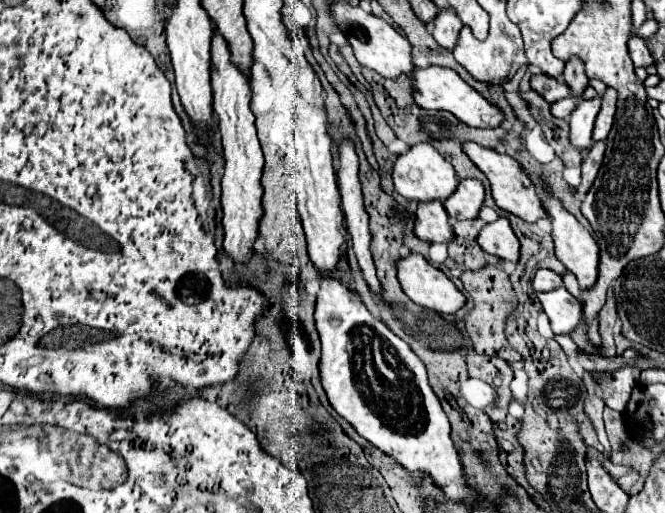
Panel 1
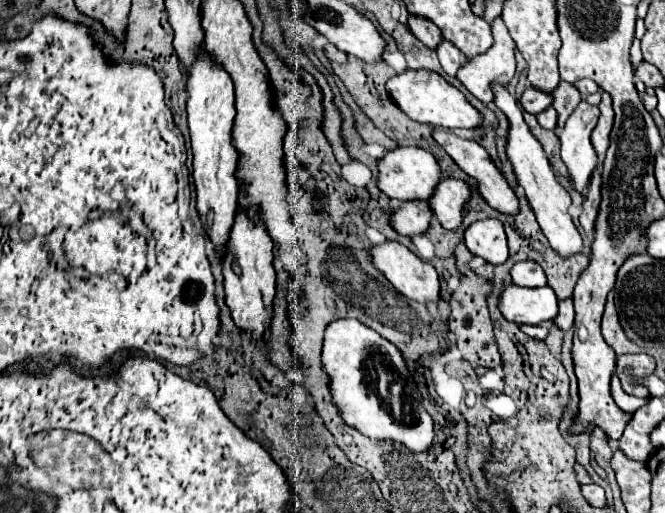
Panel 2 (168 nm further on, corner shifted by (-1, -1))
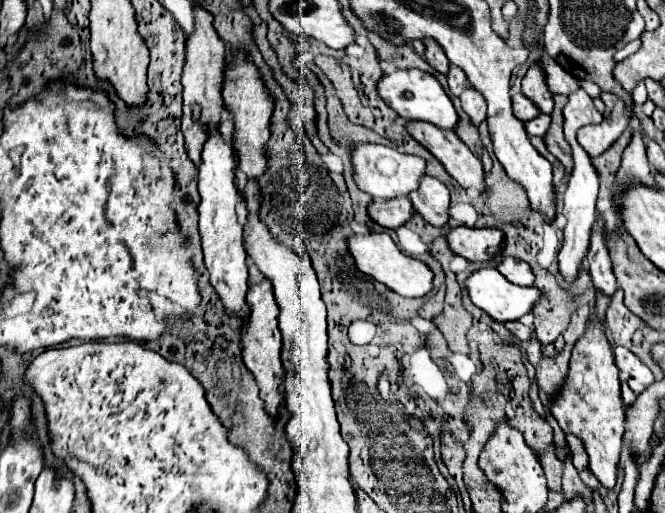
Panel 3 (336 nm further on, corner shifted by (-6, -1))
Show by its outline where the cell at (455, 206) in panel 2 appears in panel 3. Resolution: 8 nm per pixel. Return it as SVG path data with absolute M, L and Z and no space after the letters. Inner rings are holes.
M425 176L419 182L419 188L409 194L409 200L413 202L413 210L419 212L431 226L445 226L449 216L449 190L445 184L441 184L437 178Z

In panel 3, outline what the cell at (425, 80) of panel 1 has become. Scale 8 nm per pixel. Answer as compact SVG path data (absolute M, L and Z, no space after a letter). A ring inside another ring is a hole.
M395 70L391 74L383 74L377 82L377 92L381 94L381 100L405 120L425 120L445 130L451 130L457 124L457 112L449 96L445 94L437 78L423 70Z

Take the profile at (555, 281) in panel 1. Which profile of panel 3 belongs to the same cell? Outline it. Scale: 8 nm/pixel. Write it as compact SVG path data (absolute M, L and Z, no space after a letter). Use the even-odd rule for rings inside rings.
M503 258L499 262L497 270L505 278L509 278L509 282L513 282L517 286L533 286L533 282L535 282L535 274L531 272L529 264L521 262L521 260L515 260L515 258Z

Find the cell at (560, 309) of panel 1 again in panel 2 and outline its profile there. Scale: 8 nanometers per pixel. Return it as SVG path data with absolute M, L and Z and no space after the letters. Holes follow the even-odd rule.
M508 286L500 296L500 312L518 324L552 322L558 316L558 298L550 286L520 288Z

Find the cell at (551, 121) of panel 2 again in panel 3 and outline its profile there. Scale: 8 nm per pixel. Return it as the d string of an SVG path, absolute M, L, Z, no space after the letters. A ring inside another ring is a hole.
M539 114L537 118L533 118L533 120L525 122L527 134L529 134L529 136L543 136L543 134L545 134L545 130L549 128L549 122L551 122L551 118L549 118L547 114Z

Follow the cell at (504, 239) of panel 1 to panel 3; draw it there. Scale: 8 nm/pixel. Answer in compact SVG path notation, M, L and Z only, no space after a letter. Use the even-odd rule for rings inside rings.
M457 226L445 234L449 250L469 262L487 262L501 252L503 232L497 228Z

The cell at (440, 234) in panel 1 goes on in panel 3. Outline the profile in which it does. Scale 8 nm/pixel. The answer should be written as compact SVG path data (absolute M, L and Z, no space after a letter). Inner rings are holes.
M395 198L395 200L371 200L367 206L367 214L373 222L383 228L399 228L403 226L415 212L409 198Z

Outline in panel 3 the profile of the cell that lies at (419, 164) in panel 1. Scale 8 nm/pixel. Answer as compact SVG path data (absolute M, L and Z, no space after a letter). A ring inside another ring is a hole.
M353 144L351 146L351 166L353 166L353 178L359 190L367 192L373 198L401 198L409 192L417 190L417 182L425 174L425 160L403 154L395 148L381 146L381 144Z

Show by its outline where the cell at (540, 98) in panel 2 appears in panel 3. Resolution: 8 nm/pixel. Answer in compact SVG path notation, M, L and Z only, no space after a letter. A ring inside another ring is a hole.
M513 94L511 96L511 102L513 102L513 114L517 114L517 118L521 122L527 122L527 120L539 116L537 108L533 106L533 102L529 102L523 94Z

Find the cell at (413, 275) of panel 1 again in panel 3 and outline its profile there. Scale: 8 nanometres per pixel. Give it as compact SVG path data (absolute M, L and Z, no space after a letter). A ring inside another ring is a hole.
M377 232L353 234L353 236L349 236L347 246L349 246L349 254L353 256L355 268L361 274L385 284L391 292L395 292L399 296L407 296L407 298L423 298L431 292L433 272L421 260L415 260L415 258L403 254L387 232L383 232L383 234L377 234Z

